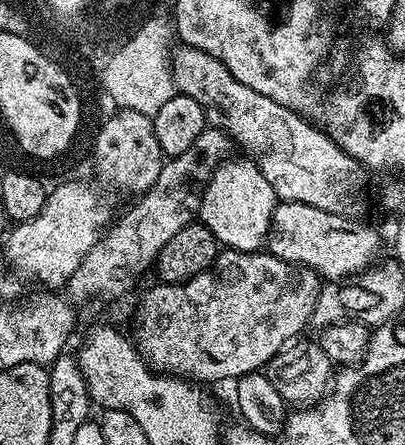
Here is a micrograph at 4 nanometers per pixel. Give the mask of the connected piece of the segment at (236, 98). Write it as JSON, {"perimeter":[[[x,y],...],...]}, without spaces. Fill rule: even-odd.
{"perimeter":[[[180,46],[172,54],[172,74],[178,92],[189,95],[201,103],[206,113],[208,124],[223,132],[251,149],[267,149],[259,166],[269,185],[273,187],[279,201],[307,203],[309,206],[318,207],[330,213],[342,212],[353,201],[353,191],[358,187],[364,168],[358,161],[344,152],[342,148],[326,132],[319,127],[316,129],[307,123],[298,110],[285,107],[269,96],[246,87],[233,77],[223,63],[213,58],[207,52],[191,46]]]}

